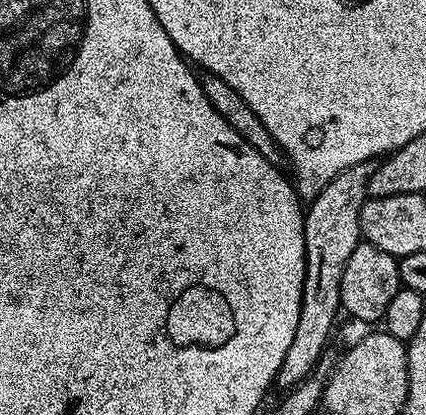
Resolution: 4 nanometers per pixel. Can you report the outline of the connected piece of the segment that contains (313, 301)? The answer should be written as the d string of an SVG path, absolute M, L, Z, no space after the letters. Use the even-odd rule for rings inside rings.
M377 160L359 162L359 166L351 166L323 190L315 199L308 201L305 213L305 277L303 278L303 298L299 306L299 323L295 325L295 338L287 354L283 358L283 366L279 366L279 374L275 381L276 387L288 390L306 380L321 360L321 351L333 332L333 323L337 320L337 312L341 307L341 283L343 270L347 266L347 258L355 254L358 244L362 243L361 223L359 214L363 210L369 196L371 174L375 174Z

